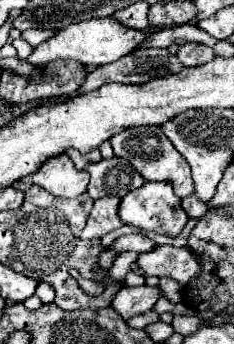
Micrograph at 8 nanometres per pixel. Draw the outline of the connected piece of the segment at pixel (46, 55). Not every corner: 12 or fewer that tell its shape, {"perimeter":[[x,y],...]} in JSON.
{"perimeter":[[109,18],[69,24],[29,64],[75,58],[115,62],[149,36]]}

